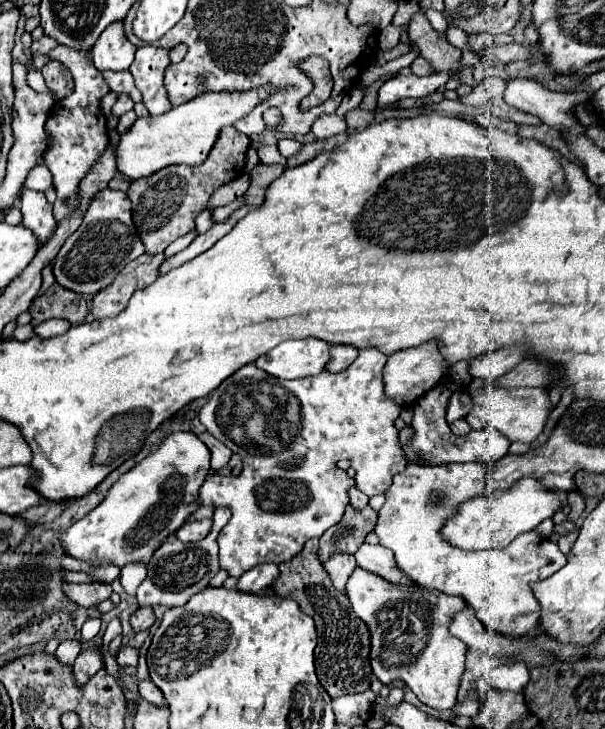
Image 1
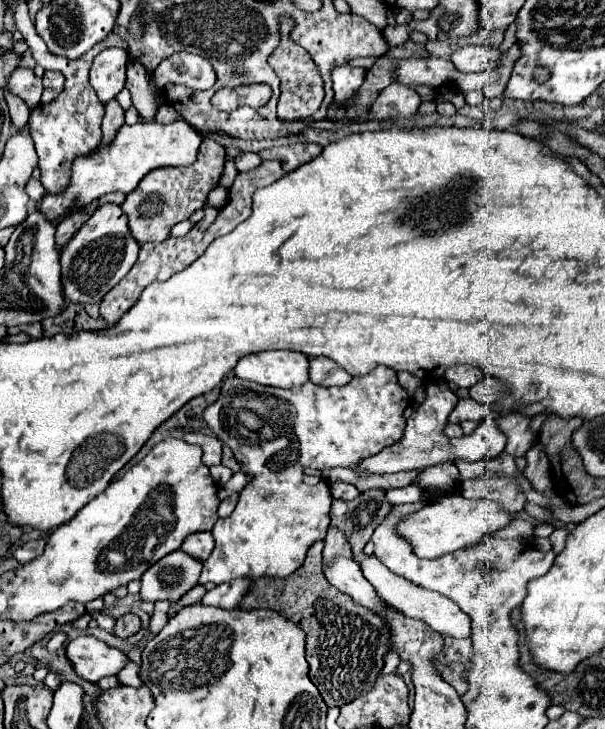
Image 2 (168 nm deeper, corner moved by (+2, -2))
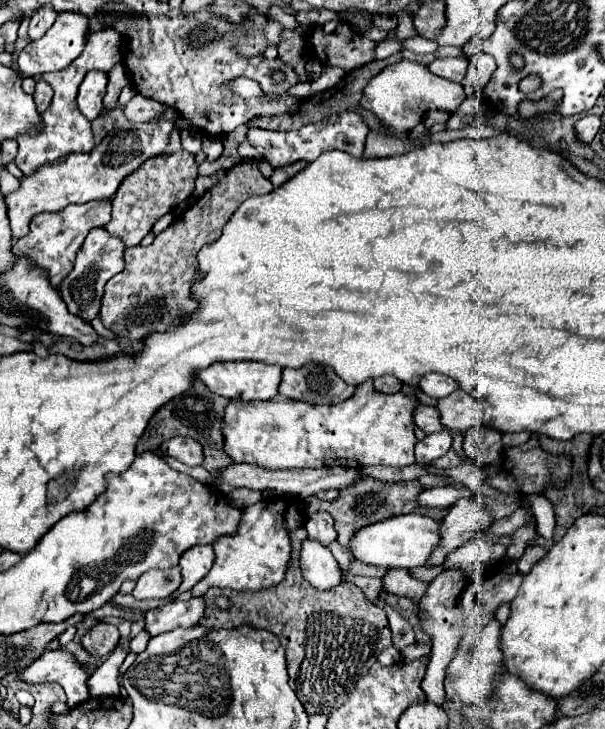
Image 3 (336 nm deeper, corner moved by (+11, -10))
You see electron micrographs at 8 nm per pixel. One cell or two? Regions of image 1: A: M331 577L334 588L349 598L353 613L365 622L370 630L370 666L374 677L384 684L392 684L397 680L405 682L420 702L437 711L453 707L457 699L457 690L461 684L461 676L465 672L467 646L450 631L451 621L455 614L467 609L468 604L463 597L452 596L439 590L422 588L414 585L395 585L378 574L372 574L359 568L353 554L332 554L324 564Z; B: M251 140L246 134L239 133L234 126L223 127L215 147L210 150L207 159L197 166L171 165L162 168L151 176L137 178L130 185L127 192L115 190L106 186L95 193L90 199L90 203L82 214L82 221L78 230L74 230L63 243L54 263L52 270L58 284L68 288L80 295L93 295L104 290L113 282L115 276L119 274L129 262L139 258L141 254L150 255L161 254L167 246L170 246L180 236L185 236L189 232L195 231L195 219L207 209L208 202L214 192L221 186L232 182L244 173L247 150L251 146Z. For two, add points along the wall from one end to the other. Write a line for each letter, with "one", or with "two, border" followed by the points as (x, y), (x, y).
A: two, border (358, 567), (347, 578), (345, 584), (346, 593)
B: two, border (126, 192), (126, 196), (131, 204), (132, 222), (145, 252)

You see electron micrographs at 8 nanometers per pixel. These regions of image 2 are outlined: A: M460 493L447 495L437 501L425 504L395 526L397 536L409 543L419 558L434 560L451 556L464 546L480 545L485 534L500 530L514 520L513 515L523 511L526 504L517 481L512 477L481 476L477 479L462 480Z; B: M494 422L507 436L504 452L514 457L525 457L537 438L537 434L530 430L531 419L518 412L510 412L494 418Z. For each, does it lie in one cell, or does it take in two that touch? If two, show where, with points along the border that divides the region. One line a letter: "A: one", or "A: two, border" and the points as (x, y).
A: two, border (459, 494), (467, 498), (483, 498), (496, 501), (512, 515)
B: one

